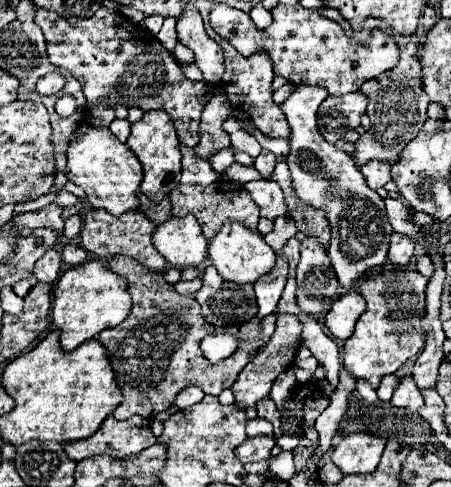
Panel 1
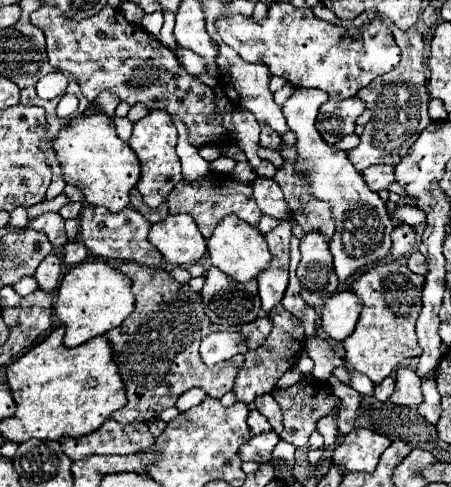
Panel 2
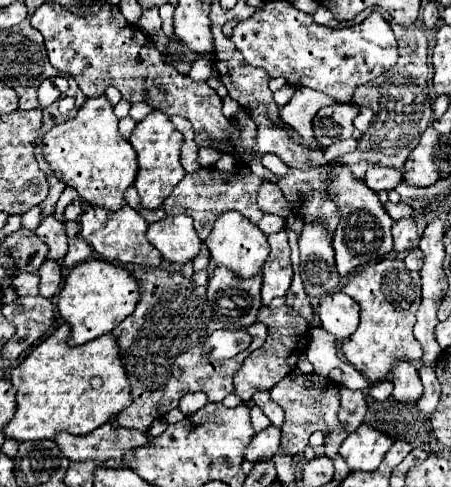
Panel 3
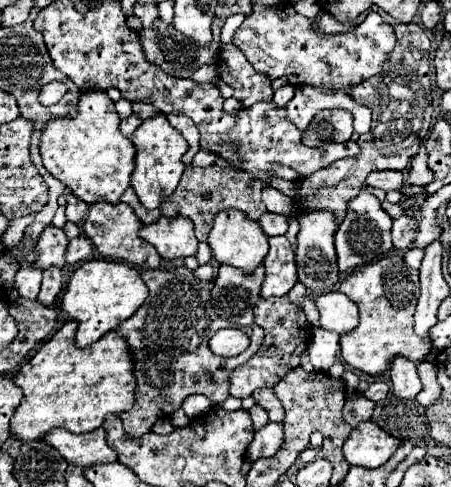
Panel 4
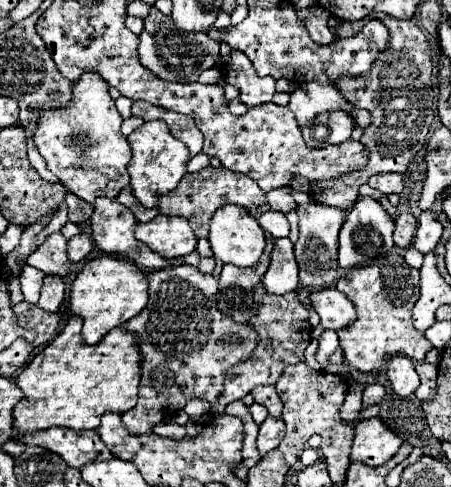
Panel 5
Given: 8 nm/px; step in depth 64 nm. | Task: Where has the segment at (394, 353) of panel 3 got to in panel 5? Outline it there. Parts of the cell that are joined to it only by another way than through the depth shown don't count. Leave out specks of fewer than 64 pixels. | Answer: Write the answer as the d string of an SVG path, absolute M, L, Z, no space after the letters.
M392 252L382 258L382 268L380 264L352 268L342 278L338 278L336 288L354 302L358 312L356 322L338 332L340 348L344 350L344 358L352 368L360 372L374 372L394 354L404 354L420 362L432 350L432 344L428 344L424 334L412 326L412 308L420 296L418 270L410 268L400 254Z

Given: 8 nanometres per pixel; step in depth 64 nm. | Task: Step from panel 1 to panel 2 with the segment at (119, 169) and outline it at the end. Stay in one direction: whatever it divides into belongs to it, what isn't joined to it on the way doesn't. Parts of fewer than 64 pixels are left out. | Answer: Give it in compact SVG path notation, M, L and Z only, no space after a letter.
M88 108L56 136L52 148L62 164L64 180L78 186L88 204L104 206L114 214L130 206L130 192L140 180L140 164L132 148L116 136L114 124L106 114Z

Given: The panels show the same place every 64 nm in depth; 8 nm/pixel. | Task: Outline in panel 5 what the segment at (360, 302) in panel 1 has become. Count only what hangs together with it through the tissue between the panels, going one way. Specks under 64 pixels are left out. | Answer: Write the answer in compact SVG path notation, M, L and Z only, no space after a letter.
M324 288L310 294L312 306L320 316L320 326L330 330L342 330L354 324L356 310L354 304L348 300L346 294L338 292L336 288Z

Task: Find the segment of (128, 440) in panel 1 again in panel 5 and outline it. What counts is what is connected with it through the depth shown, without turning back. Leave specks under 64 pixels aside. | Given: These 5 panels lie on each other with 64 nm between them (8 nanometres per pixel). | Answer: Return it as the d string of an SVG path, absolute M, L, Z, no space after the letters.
M48 428L28 436L20 436L24 444L44 446L56 452L68 466L82 468L88 462L104 462L112 458L112 452L100 440L98 430L72 432L70 428Z

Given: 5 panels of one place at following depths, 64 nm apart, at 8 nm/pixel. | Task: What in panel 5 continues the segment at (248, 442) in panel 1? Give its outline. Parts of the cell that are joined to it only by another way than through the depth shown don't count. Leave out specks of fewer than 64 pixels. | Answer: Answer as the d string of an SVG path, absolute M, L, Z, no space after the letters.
M268 416L264 420L264 424L260 426L258 440L256 440L256 448L258 448L260 456L266 456L266 452L276 450L282 438L284 438L284 422Z

